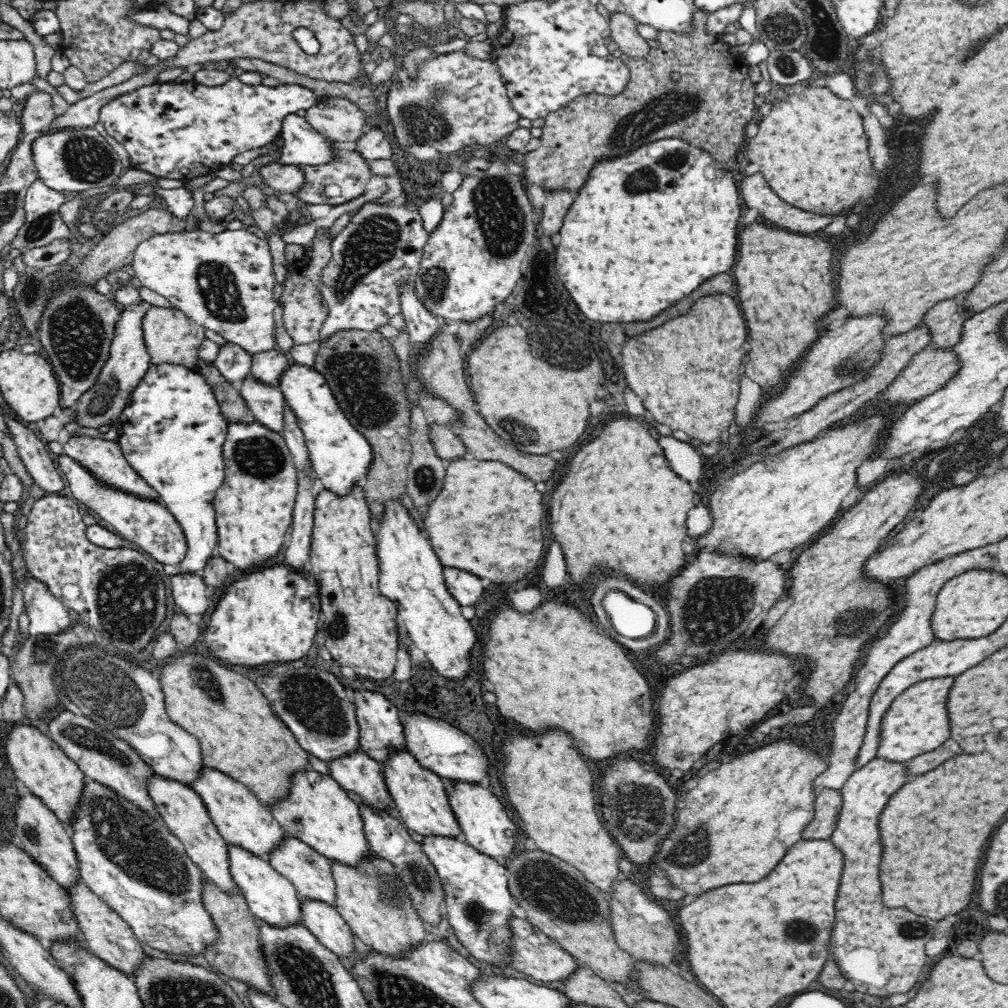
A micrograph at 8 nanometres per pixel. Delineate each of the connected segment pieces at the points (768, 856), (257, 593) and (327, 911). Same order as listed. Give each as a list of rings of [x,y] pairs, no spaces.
[[[780,740],[758,748],[744,756],[722,764],[718,770],[698,778],[696,788],[686,794],[684,808],[678,808],[678,820],[668,838],[659,844],[652,863],[670,876],[672,887],[686,894],[700,896],[712,888],[736,882],[758,882],[774,870],[786,850],[802,839],[806,825],[816,816],[813,782],[824,773],[827,758],[819,756],[815,748],[808,749],[794,740]]]
[[[278,562],[278,564],[273,563],[273,565],[268,566],[268,568],[256,569],[255,572],[244,572],[242,573],[242,578],[240,580],[234,580],[230,586],[224,589],[224,593],[212,614],[210,614],[210,620],[206,622],[204,642],[206,646],[213,653],[214,656],[223,660],[223,662],[228,662],[228,664],[244,664],[246,668],[257,667],[259,669],[268,669],[275,666],[280,666],[283,663],[289,663],[302,658],[302,656],[308,656],[311,651],[312,644],[314,642],[314,636],[318,632],[319,617],[321,616],[321,604],[320,604],[320,587],[318,587],[319,582],[314,579],[312,572],[309,568],[306,569],[294,569],[294,567]]]
[[[301,898],[301,924],[340,960],[358,955],[354,951],[354,934],[350,925],[328,903]]]

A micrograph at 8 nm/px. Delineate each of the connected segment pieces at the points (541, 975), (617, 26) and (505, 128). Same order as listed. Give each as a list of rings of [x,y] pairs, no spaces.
[[[514,916],[509,920],[509,926],[511,926],[511,951],[507,962],[518,972],[542,982],[556,982],[556,980],[563,982],[578,968],[576,958],[531,922]]]
[[[625,12],[610,13],[610,37],[618,44],[623,56],[643,57],[651,49],[646,39],[638,31],[639,26],[637,20]]]
[[[460,49],[434,55],[421,63],[418,75],[410,78],[410,84],[403,86],[395,79],[386,98],[389,121],[394,126],[394,136],[401,148],[412,144],[430,144],[438,154],[460,156],[466,148],[487,147],[519,127],[521,116],[512,107],[498,66],[493,60],[472,57]]]

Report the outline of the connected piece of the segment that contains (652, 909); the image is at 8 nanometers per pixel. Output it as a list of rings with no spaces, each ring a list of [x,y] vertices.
[[[623,877],[616,880],[612,894],[605,892],[610,905],[611,929],[617,945],[638,961],[646,961],[652,965],[664,965],[672,968],[672,960],[676,952],[680,952],[680,936],[678,924],[672,922],[670,914],[656,902],[657,899],[644,892],[643,888]]]

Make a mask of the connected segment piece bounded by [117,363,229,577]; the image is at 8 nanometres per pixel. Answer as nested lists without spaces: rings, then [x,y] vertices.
[[[151,364],[131,397],[128,406],[120,412],[118,424],[122,433],[118,444],[128,464],[158,493],[165,507],[176,517],[187,540],[186,558],[177,566],[168,566],[165,572],[168,575],[194,573],[202,577],[204,567],[218,547],[213,500],[224,482],[223,444],[229,422],[221,414],[212,387],[203,375],[182,365]]]

